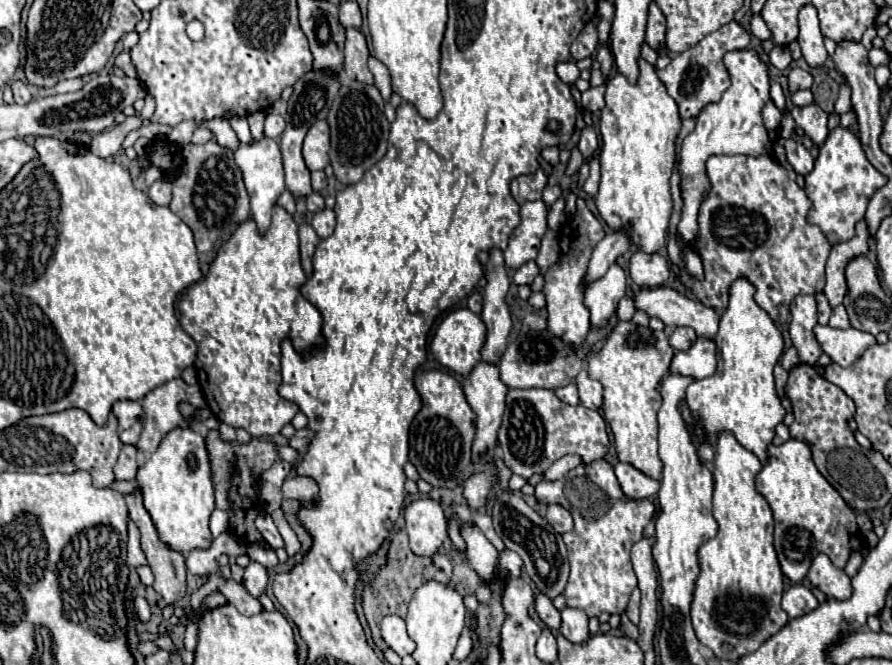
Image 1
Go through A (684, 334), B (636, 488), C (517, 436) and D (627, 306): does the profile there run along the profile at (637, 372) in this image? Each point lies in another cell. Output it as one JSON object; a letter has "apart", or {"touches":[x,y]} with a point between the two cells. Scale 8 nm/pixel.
{"A":{"touches":[670,343]},"B":{"touches":[639,469]},"C":{"touches":[603,416]},"D":{"touches":[624,319]}}

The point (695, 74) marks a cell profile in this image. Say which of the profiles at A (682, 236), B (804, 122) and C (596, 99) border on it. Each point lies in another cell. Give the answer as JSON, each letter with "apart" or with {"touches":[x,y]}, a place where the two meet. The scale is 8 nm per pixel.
{"A":{"touches":[728,77]},"B":"apart","C":"apart"}

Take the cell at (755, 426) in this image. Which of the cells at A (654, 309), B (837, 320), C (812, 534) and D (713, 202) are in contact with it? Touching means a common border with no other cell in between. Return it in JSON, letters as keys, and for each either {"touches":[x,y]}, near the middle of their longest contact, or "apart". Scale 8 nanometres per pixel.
{"A":{"touches":[717,329]},"B":"apart","C":{"touches":[765,452]},"D":{"touches":[754,298]}}

